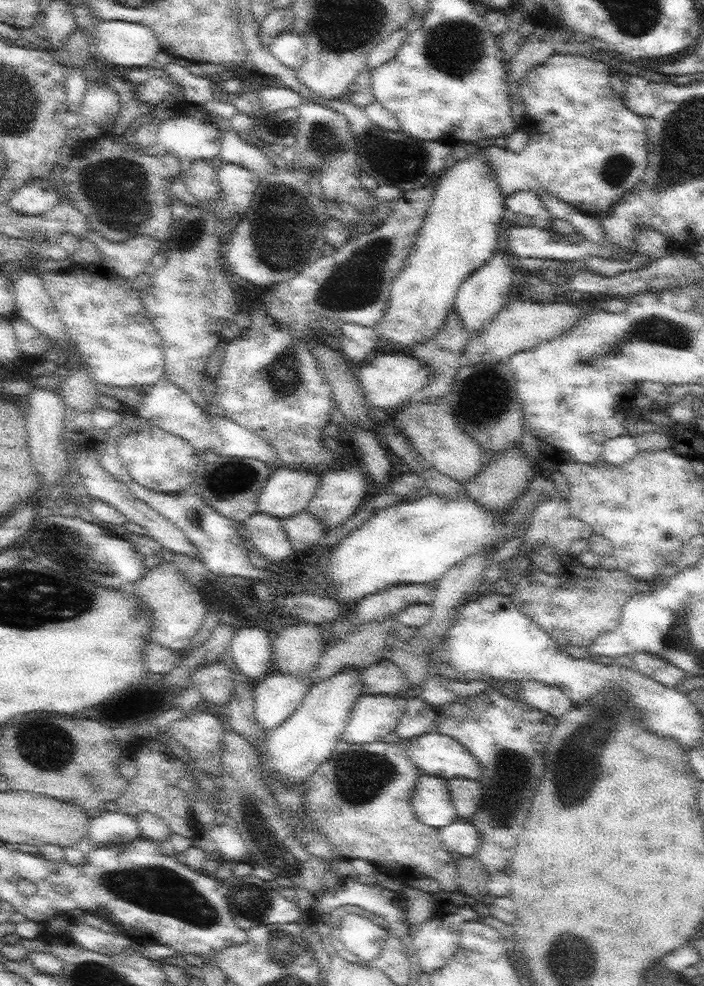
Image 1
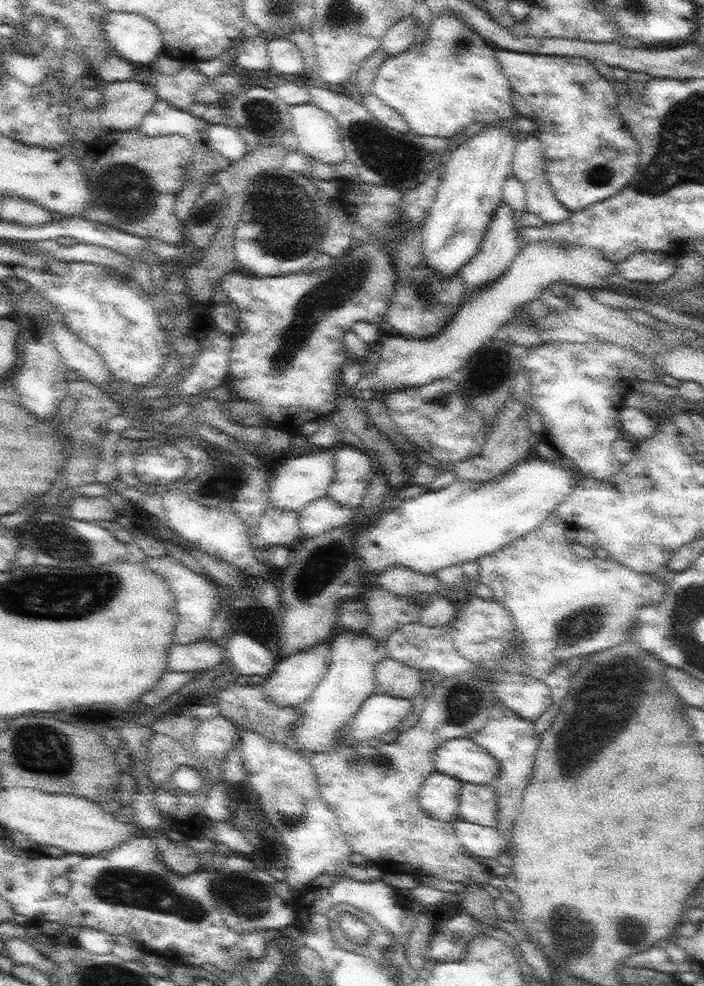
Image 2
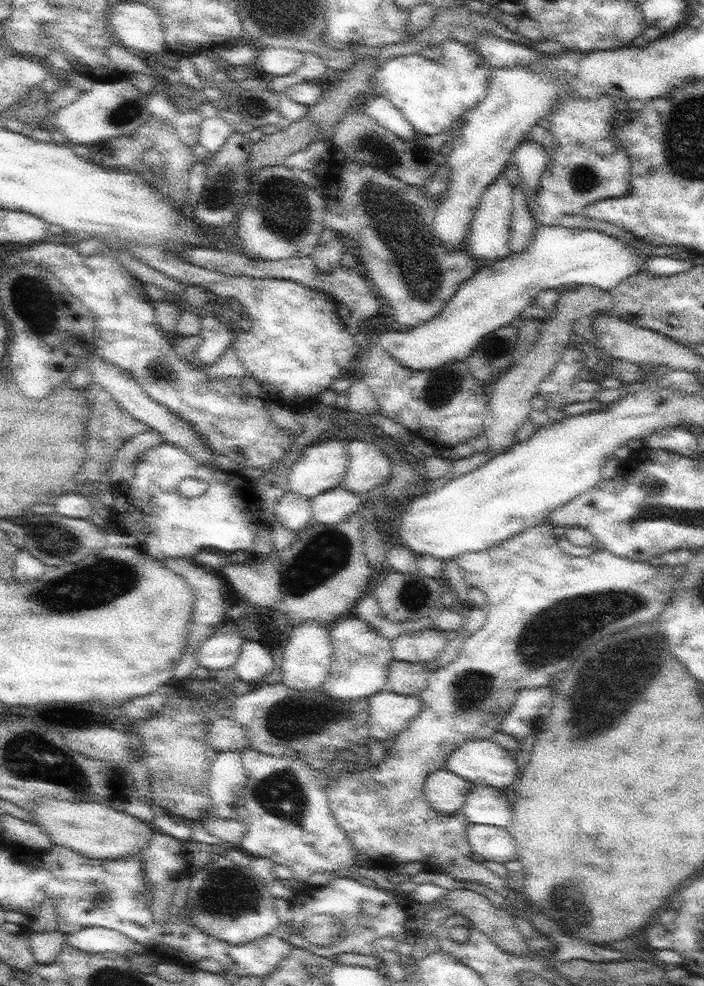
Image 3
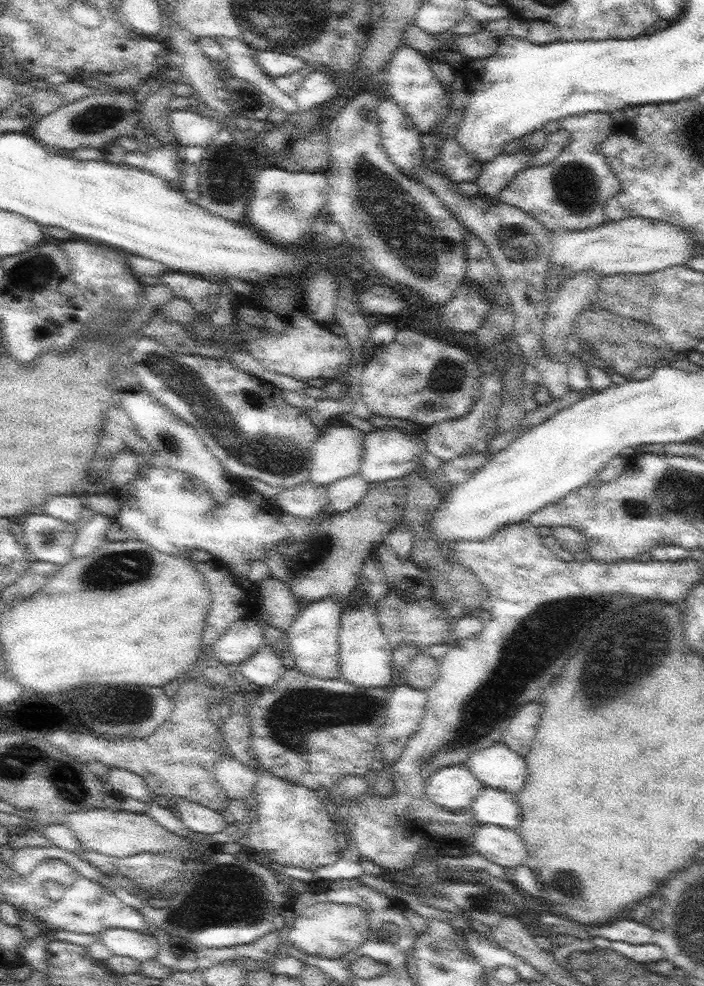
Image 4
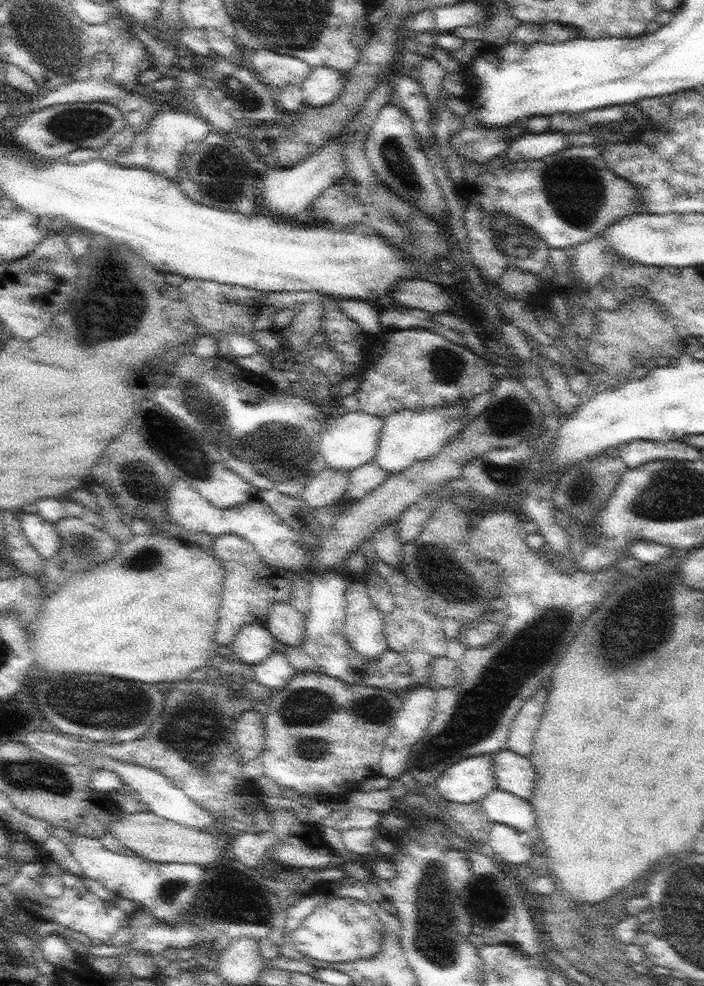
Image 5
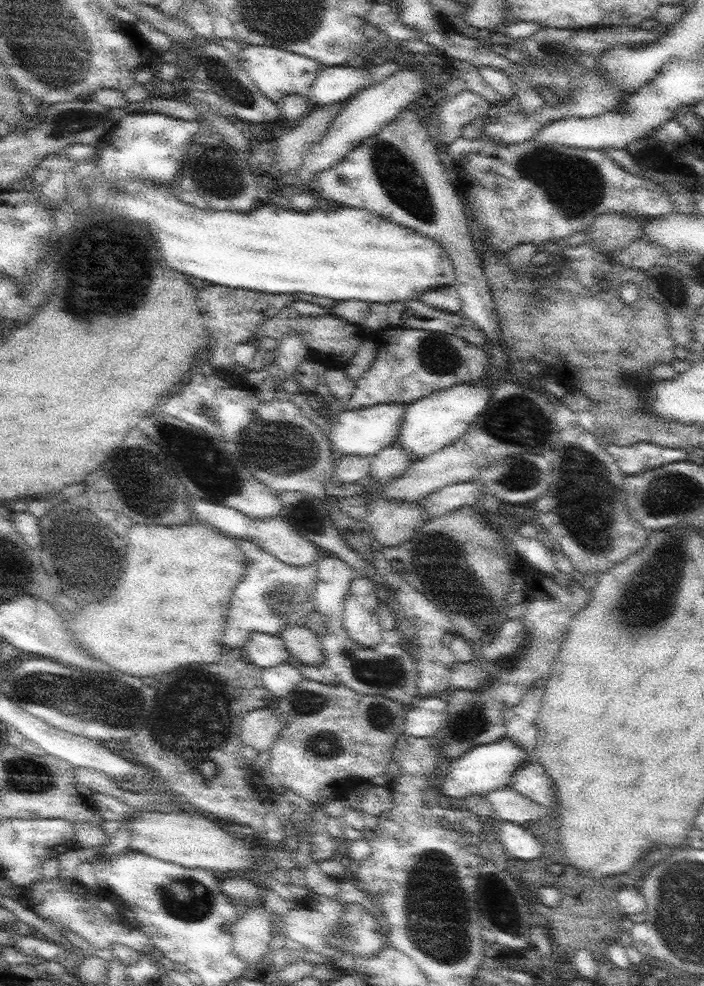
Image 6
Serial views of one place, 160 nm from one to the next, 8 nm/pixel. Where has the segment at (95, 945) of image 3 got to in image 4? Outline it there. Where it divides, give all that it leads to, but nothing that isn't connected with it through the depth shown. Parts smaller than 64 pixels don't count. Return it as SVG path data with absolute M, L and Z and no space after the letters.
M110 929L98 937L114 955L128 954L136 960L145 961L158 957L158 943L152 933L130 929Z

